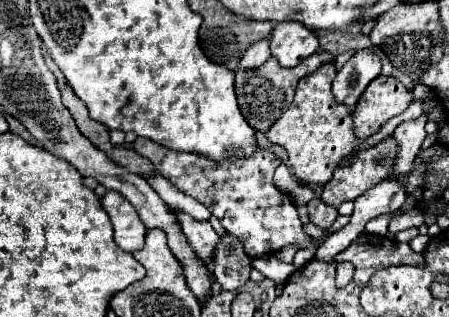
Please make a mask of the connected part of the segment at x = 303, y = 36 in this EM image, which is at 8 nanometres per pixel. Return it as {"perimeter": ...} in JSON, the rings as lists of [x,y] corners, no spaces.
{"perimeter":[[[296,22],[276,24],[270,42],[272,42],[272,56],[280,62],[280,66],[286,68],[300,64],[320,46],[316,34],[304,28],[304,24],[296,24]]]}

